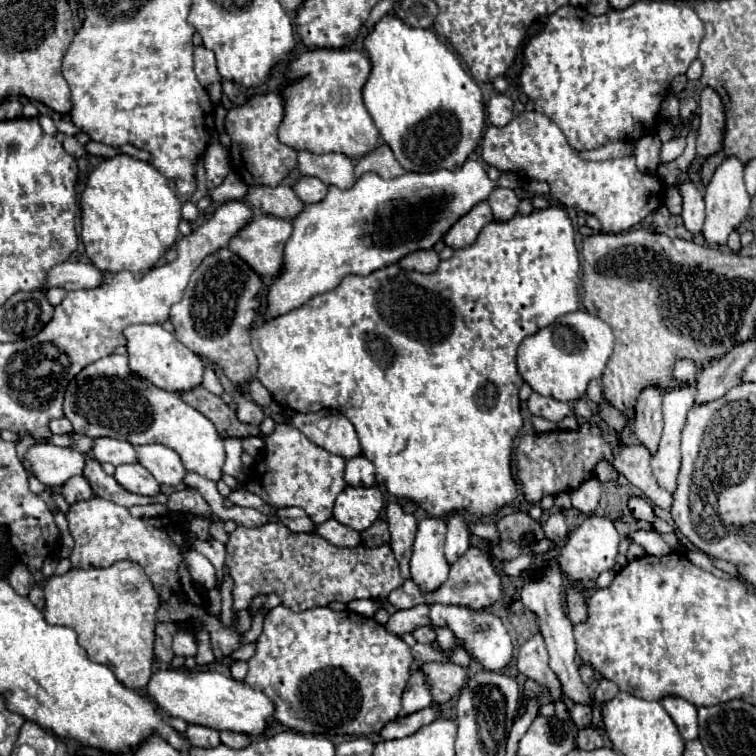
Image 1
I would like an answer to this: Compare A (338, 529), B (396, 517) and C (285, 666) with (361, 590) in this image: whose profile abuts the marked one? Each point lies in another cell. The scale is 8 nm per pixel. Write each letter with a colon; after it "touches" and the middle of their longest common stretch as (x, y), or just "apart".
A: touches (334, 544)
B: touches (397, 561)
C: touches (302, 610)

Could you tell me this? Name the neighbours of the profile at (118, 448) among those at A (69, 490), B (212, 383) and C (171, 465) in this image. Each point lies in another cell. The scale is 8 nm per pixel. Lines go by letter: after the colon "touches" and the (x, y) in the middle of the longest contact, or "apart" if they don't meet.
A: apart
B: apart
C: touches (135, 454)

